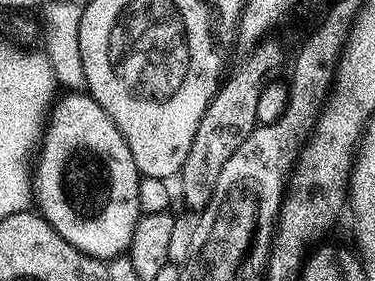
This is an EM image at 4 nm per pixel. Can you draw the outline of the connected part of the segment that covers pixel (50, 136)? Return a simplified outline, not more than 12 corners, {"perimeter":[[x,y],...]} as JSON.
{"perimeter":[[89,94],[49,113],[37,211],[97,260],[121,257],[140,173]]}

